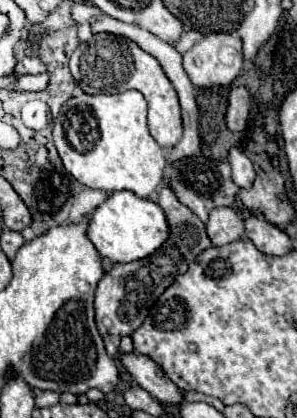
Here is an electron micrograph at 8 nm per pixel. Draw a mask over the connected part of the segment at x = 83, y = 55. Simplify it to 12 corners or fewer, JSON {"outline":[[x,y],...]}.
{"outline":[[96,34],[70,56],[90,96],[138,90],[148,130],[182,136],[176,90],[158,60],[120,36]]}

